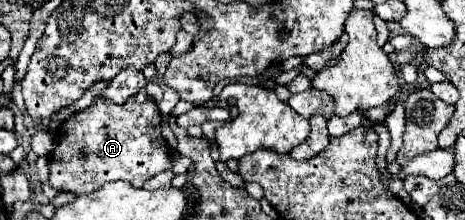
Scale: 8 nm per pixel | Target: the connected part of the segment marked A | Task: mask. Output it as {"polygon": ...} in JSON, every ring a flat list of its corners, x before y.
{"polygon":[[145,90,131,96,131,100,121,106,97,102,81,112,75,112,59,126,55,152,49,154,51,188,59,192,91,194,113,180,125,180,141,188,149,178,173,166,169,146,161,138,159,124,159,106]]}

